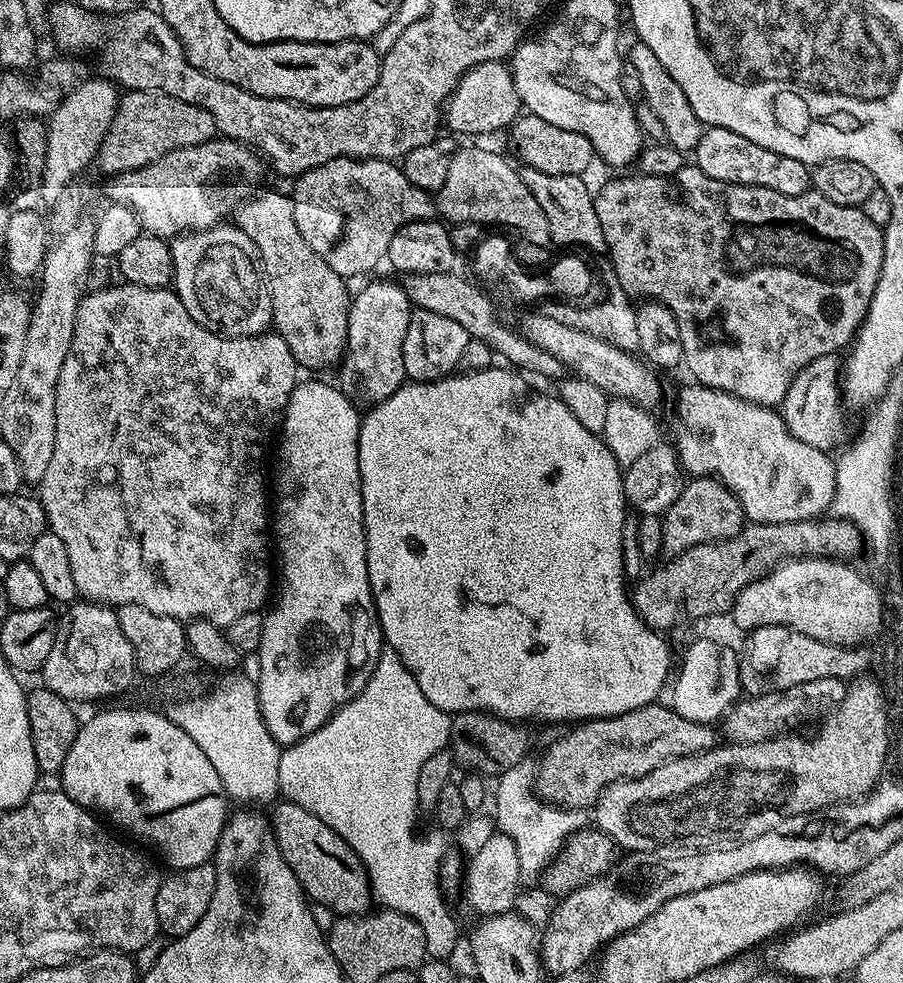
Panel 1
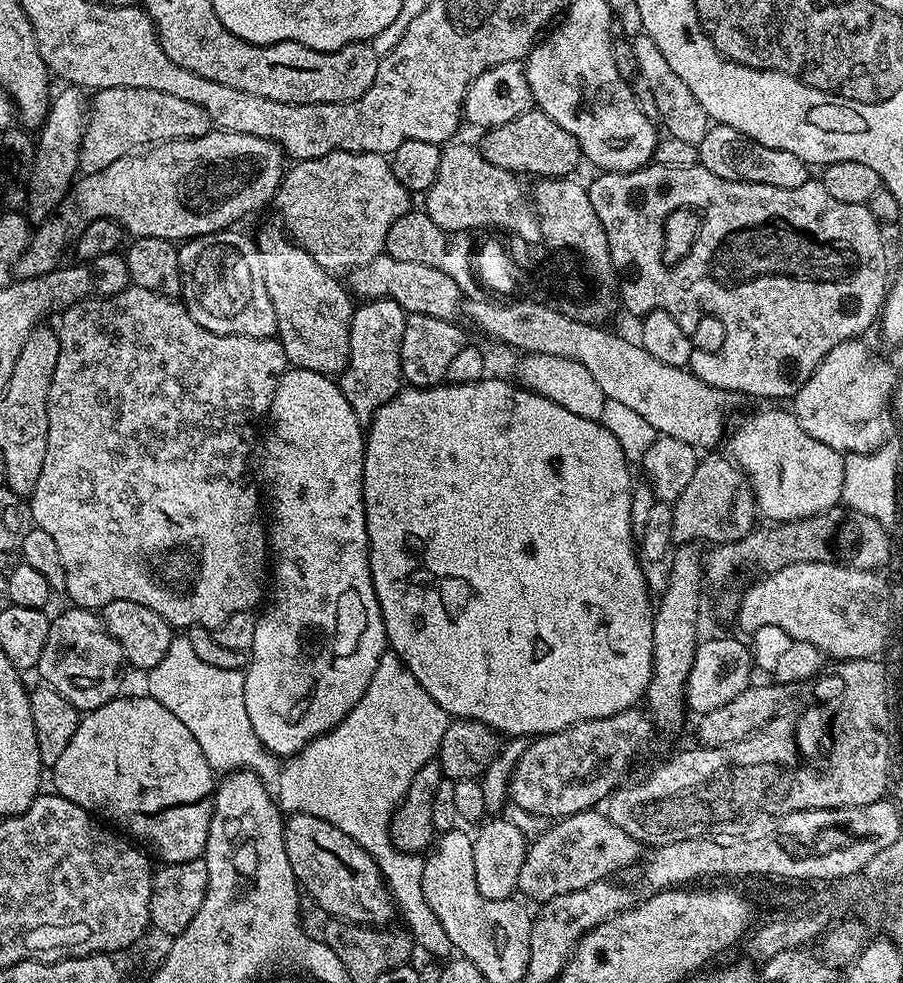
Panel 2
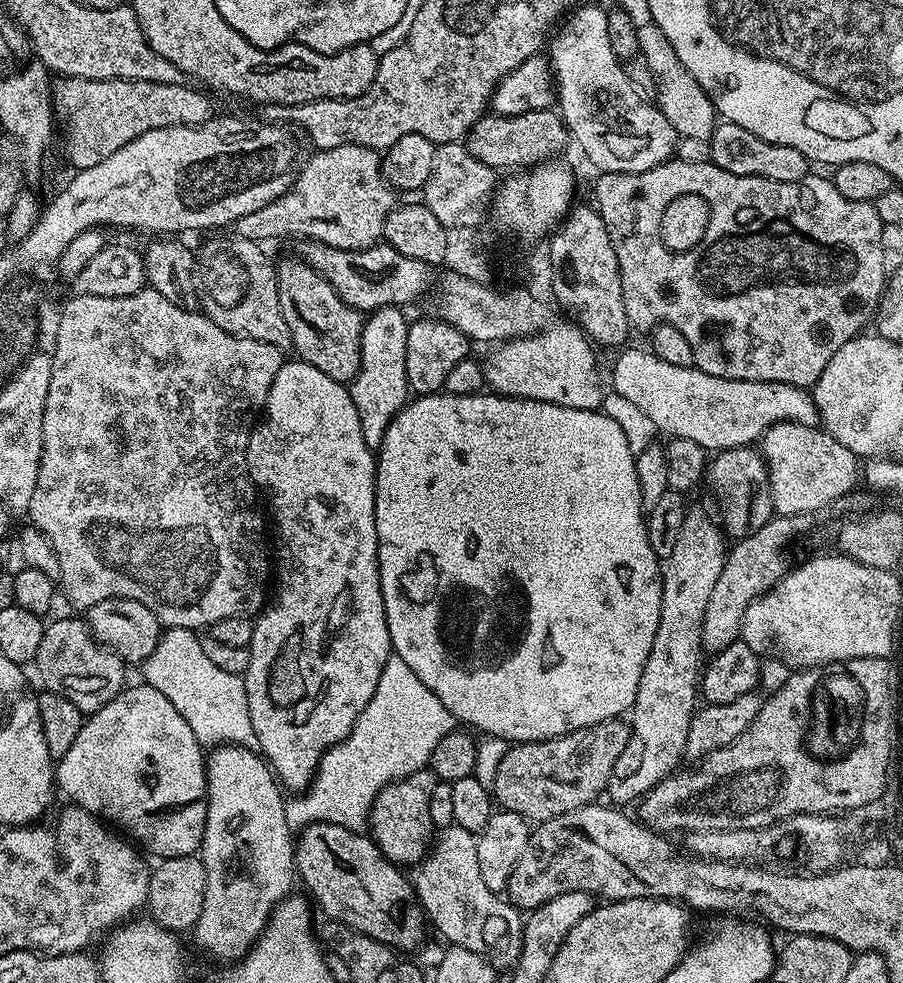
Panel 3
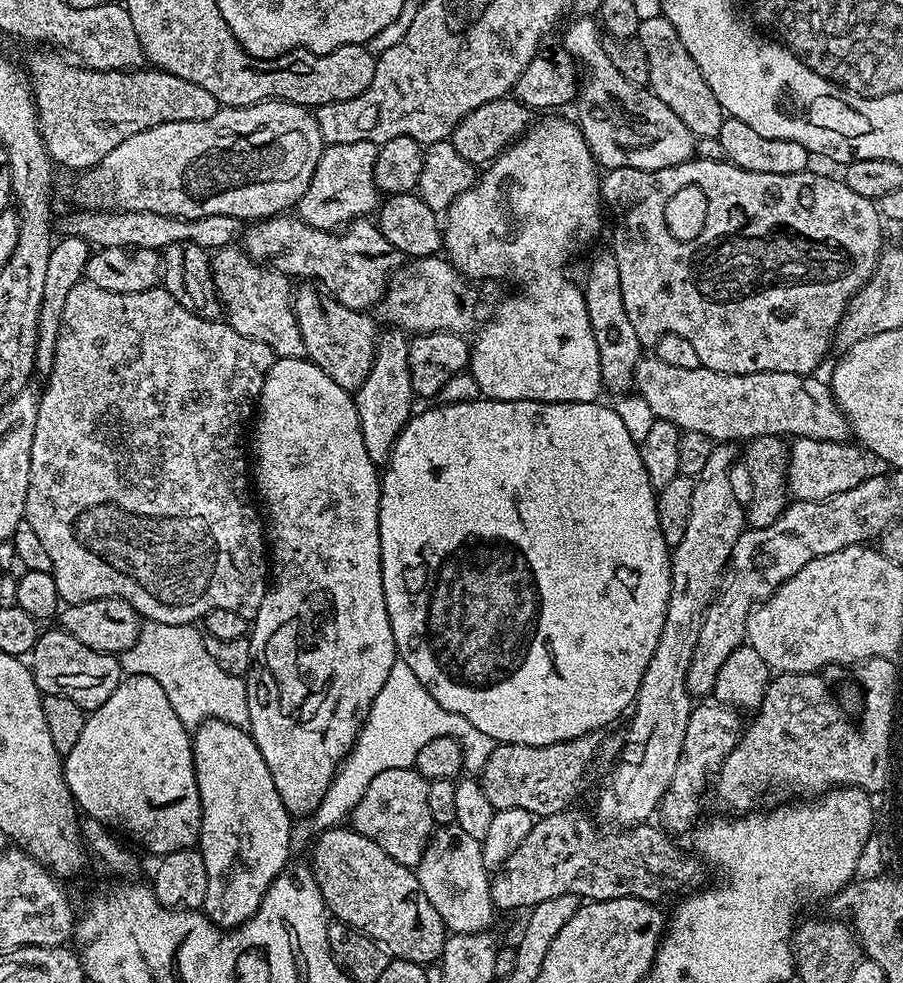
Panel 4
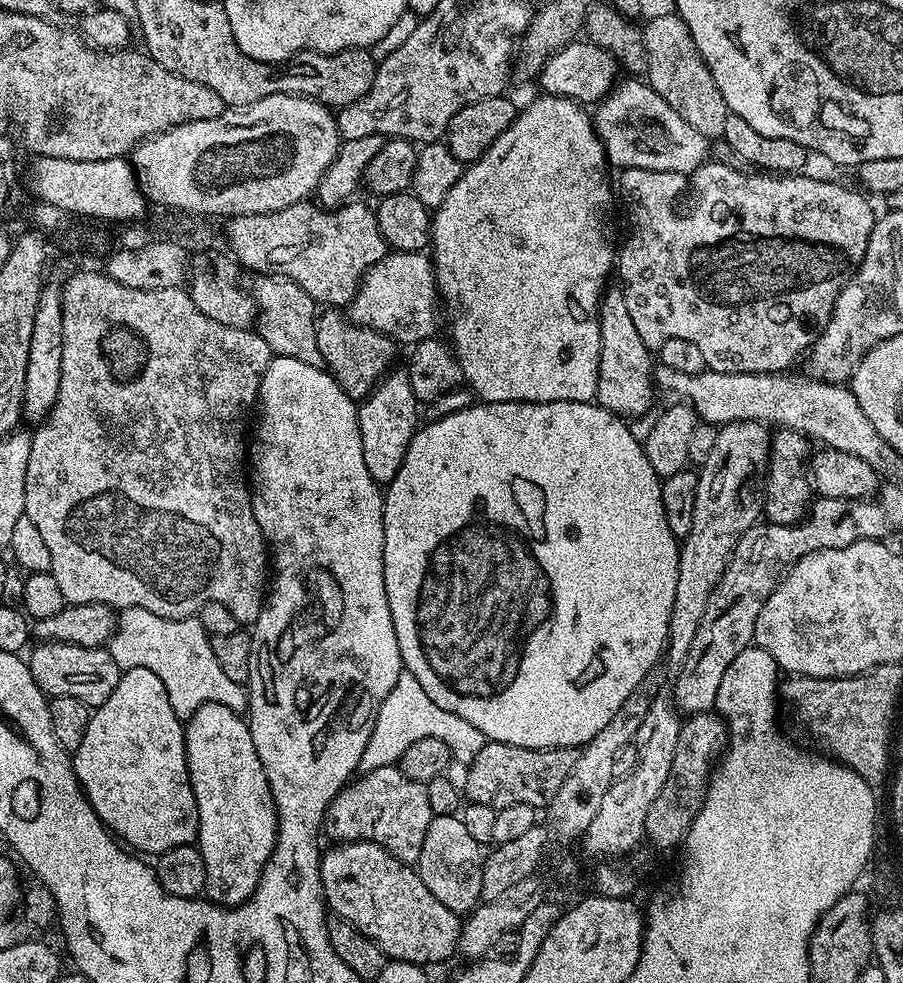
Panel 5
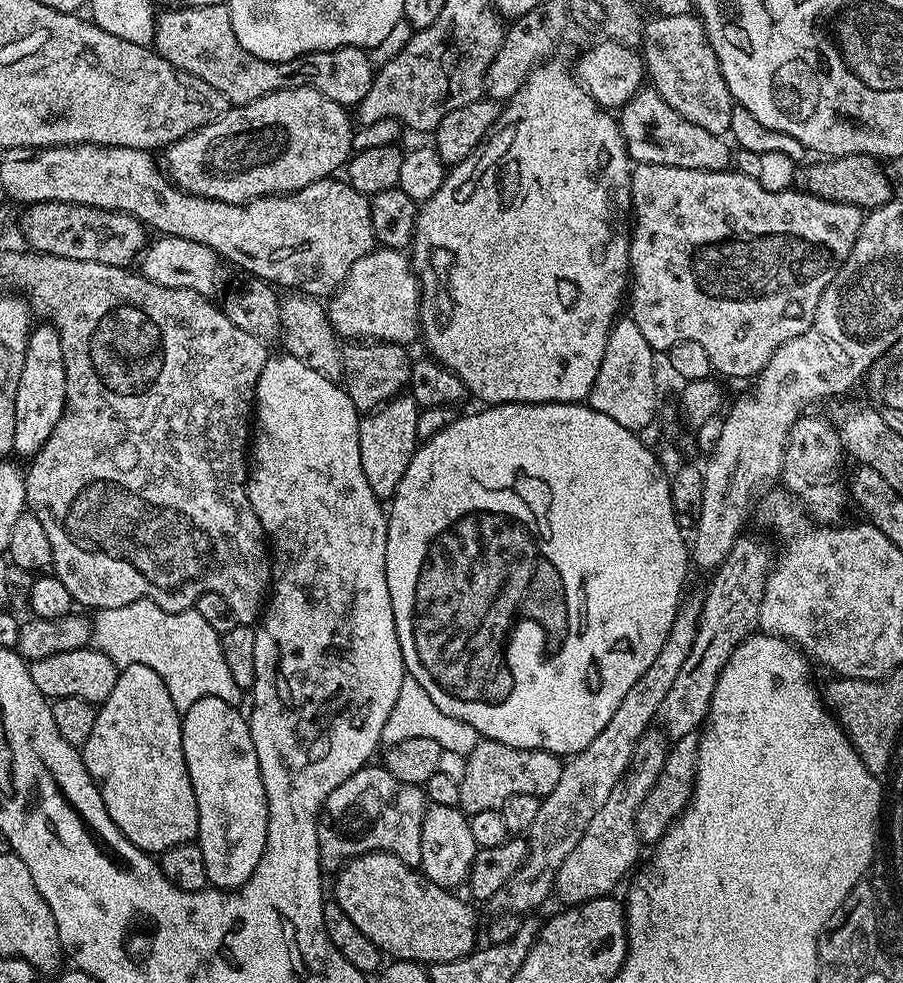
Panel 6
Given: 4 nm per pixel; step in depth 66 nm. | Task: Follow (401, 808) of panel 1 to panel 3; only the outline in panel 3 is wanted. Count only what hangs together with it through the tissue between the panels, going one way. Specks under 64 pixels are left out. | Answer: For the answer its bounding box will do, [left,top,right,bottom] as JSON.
[285,656,457,830]

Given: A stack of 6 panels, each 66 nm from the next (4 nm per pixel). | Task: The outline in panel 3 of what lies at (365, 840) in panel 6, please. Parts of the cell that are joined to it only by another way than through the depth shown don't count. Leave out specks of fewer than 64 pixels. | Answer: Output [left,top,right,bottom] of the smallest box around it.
[367,770,436,866]

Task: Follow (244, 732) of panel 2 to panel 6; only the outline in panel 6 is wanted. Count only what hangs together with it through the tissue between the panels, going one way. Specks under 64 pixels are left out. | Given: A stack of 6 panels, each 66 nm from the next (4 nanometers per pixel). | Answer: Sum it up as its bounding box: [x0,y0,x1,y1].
[91,600,242,714]

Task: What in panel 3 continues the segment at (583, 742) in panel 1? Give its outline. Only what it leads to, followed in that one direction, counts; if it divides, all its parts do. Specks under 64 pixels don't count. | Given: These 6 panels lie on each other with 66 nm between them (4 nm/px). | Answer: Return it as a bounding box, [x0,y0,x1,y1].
[490,718,631,822]

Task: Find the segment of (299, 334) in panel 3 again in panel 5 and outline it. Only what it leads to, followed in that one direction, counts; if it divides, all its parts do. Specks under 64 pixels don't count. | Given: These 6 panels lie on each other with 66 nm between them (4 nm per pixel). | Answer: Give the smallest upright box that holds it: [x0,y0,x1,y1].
[316,310,398,402]

